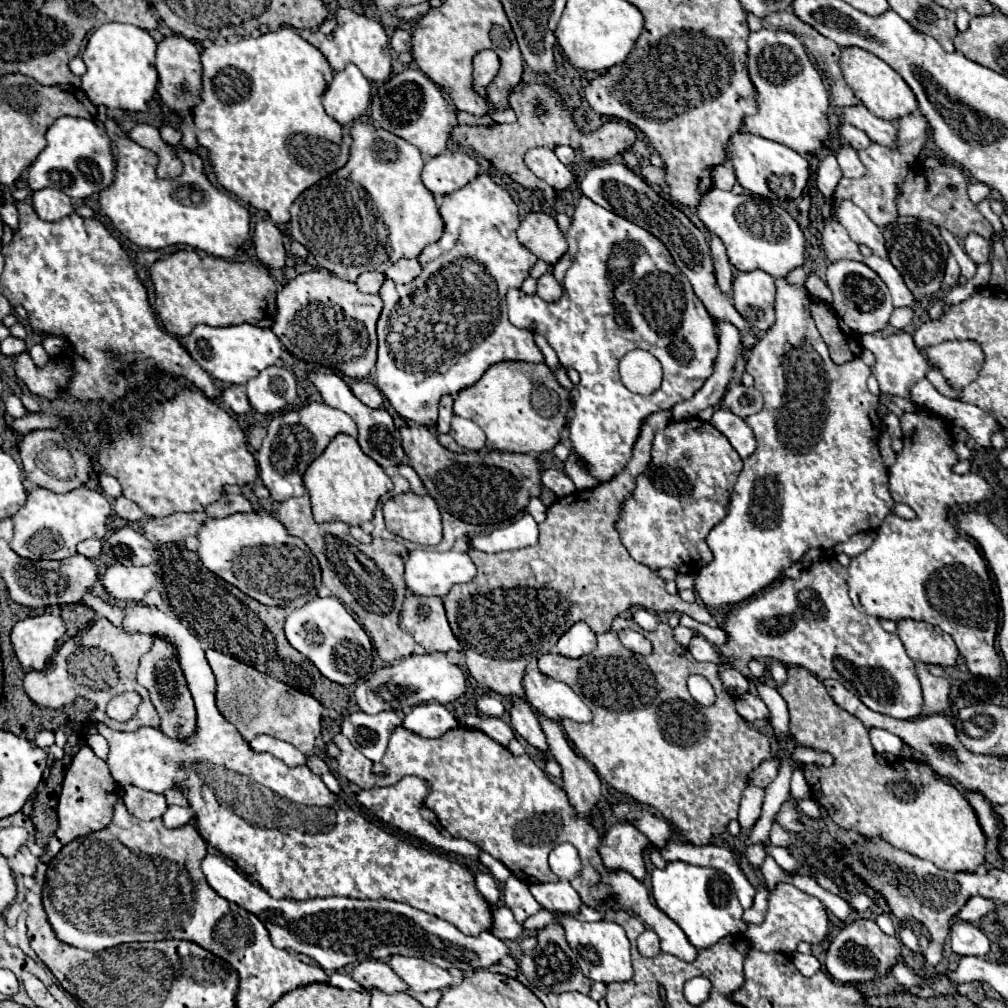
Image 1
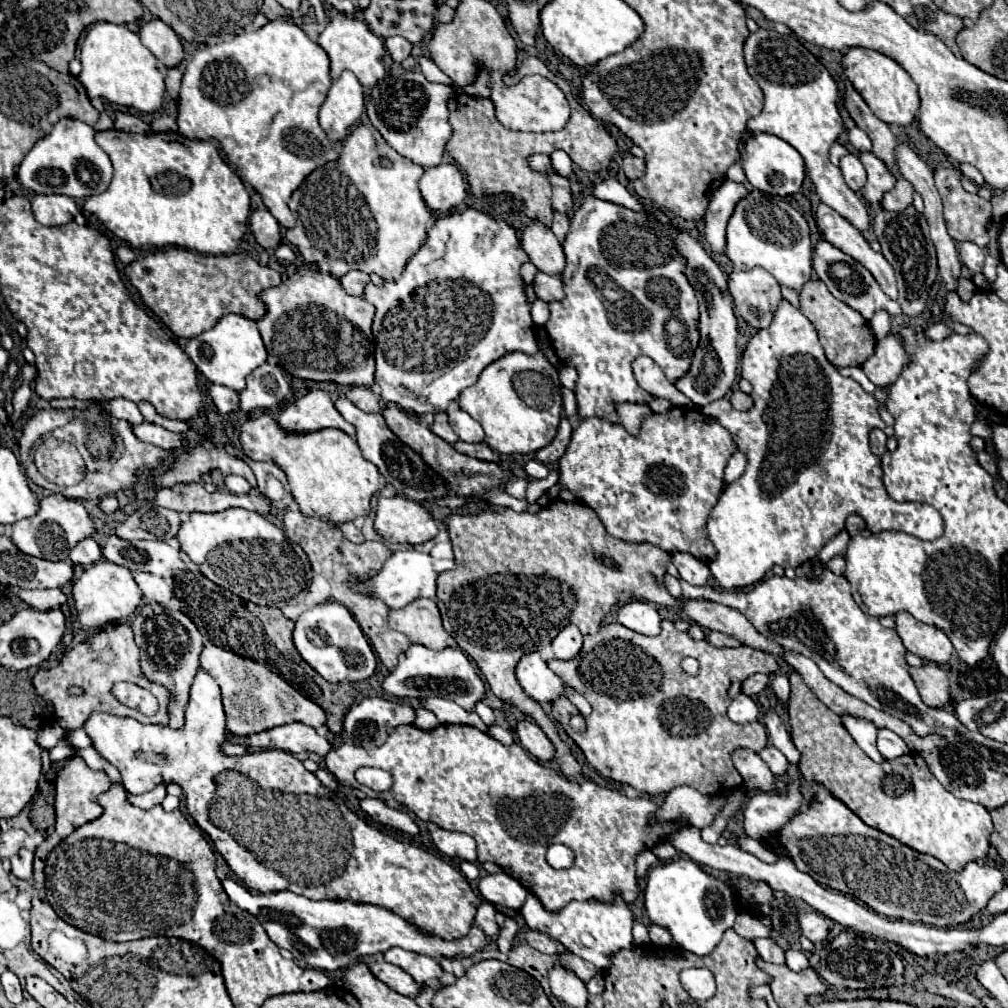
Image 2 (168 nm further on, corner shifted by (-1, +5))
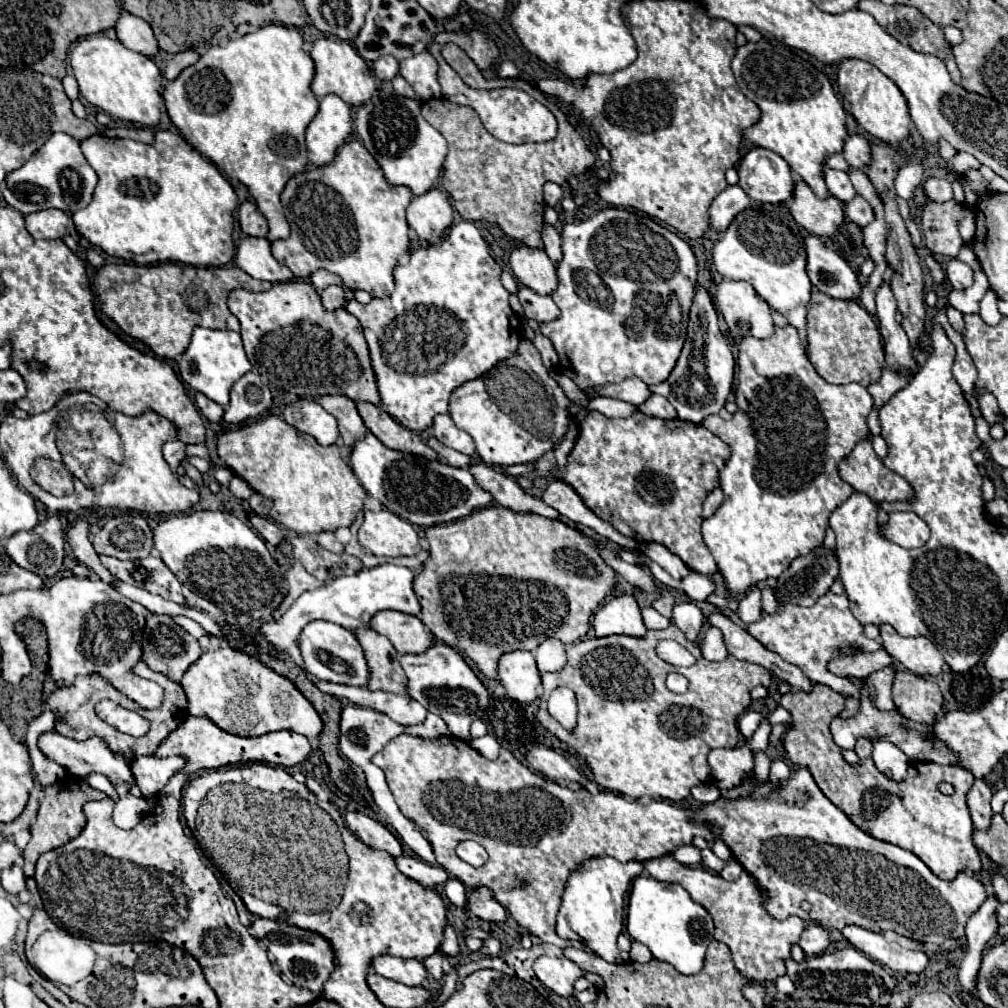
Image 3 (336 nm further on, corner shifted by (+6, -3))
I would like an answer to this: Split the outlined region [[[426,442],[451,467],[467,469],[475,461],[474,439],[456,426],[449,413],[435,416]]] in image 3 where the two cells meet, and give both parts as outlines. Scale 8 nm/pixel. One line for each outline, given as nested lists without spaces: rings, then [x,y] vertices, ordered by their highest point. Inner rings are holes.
[[[449,413],[436,415],[431,424],[430,434],[443,446],[451,447],[470,458],[476,457],[474,439],[466,431],[459,429]]]
[[[430,434],[430,437],[428,437],[426,442],[431,449],[434,449],[434,451],[438,453],[441,460],[447,463],[447,465],[451,465],[451,467],[467,469],[467,467],[475,461],[475,459],[470,458],[469,455],[463,455],[451,447],[443,446],[443,444],[439,443],[438,439],[435,439],[432,434]]]

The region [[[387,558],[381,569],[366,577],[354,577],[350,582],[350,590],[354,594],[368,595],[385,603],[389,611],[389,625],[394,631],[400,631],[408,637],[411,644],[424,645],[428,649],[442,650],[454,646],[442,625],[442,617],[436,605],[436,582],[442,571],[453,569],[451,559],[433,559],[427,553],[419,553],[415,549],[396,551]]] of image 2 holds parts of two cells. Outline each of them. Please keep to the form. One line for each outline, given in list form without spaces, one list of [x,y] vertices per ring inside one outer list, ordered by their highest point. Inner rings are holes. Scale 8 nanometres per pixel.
[[[415,549],[396,551],[387,558],[381,569],[366,577],[354,577],[350,582],[350,590],[354,594],[368,595],[385,603],[390,610],[401,609],[415,599],[426,598],[436,600],[437,577],[442,571],[453,569],[451,559],[433,559],[427,553],[419,553]]]
[[[415,599],[401,609],[390,610],[388,617],[391,628],[407,636],[411,644],[424,645],[433,650],[455,645],[443,628],[436,600]]]

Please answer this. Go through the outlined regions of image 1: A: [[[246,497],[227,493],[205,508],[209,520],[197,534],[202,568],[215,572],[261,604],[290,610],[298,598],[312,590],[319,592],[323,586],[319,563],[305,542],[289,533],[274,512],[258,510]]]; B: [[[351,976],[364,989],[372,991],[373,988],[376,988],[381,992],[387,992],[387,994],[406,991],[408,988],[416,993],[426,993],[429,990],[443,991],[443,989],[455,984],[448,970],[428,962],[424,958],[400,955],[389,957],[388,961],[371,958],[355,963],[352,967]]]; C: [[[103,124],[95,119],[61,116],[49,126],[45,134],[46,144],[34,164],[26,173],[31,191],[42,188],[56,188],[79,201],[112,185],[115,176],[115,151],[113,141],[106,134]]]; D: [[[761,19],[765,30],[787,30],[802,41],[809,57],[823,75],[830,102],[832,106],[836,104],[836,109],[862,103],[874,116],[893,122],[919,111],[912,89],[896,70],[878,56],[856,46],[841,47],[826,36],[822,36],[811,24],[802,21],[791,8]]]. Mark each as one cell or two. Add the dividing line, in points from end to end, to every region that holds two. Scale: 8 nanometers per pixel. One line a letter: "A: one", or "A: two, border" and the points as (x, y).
A: two, border (254, 506), (248, 512), (236, 512), (224, 517), (211, 517), (209, 519)
B: two, border (388, 961), (389, 967), (408, 987)
C: one
D: two, border (841, 47), (838, 65), (845, 83), (859, 102)

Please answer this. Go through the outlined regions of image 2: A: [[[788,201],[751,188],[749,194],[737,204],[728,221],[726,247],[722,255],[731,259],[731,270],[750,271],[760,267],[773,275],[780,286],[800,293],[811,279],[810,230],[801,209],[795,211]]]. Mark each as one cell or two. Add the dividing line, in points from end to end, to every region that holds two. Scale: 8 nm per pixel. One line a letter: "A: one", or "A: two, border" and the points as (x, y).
A: one

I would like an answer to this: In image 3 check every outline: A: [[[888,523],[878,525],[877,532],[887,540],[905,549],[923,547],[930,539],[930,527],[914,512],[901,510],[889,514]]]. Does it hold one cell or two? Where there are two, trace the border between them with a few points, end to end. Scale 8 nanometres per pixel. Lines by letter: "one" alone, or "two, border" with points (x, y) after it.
A: one

